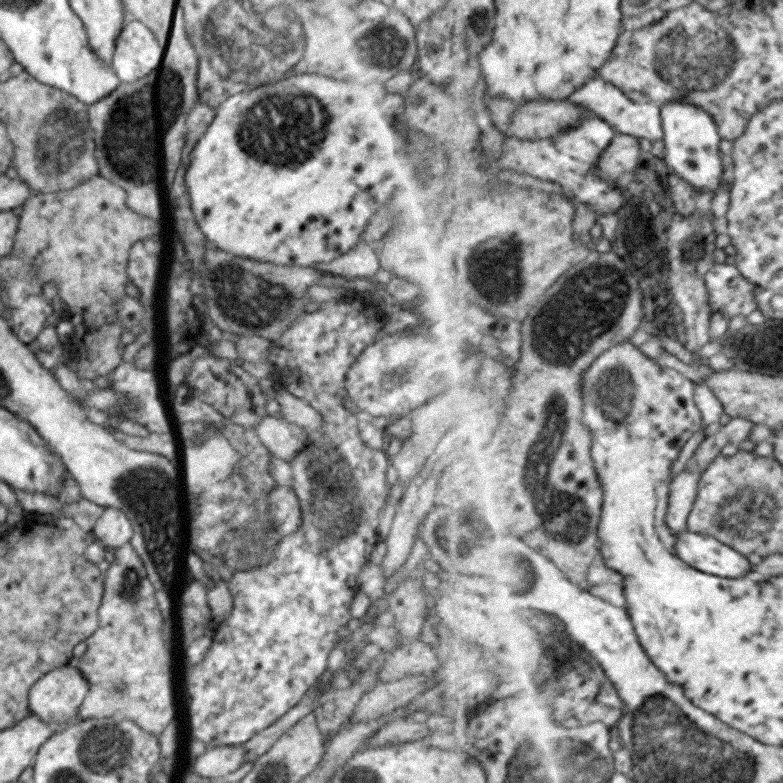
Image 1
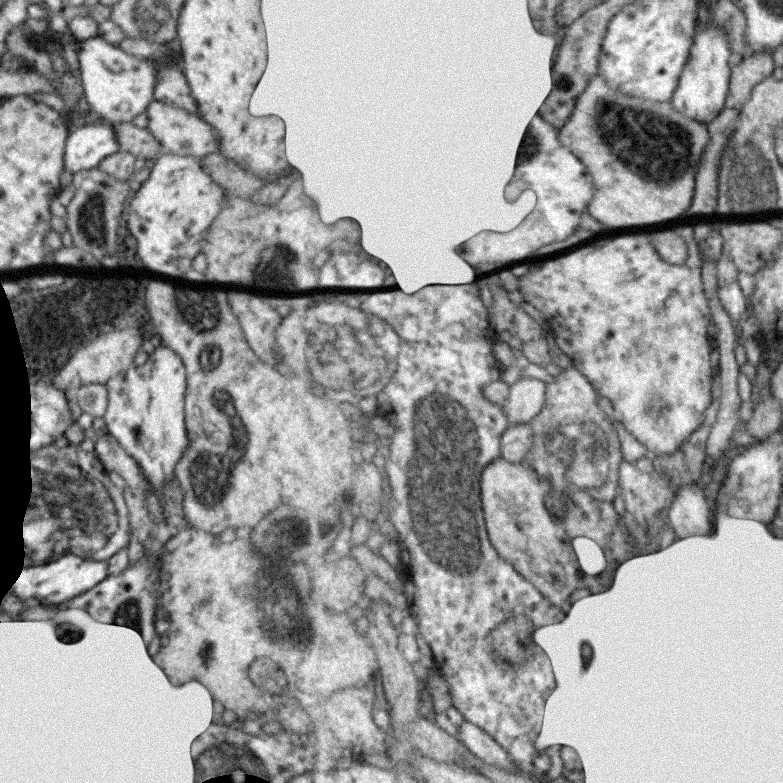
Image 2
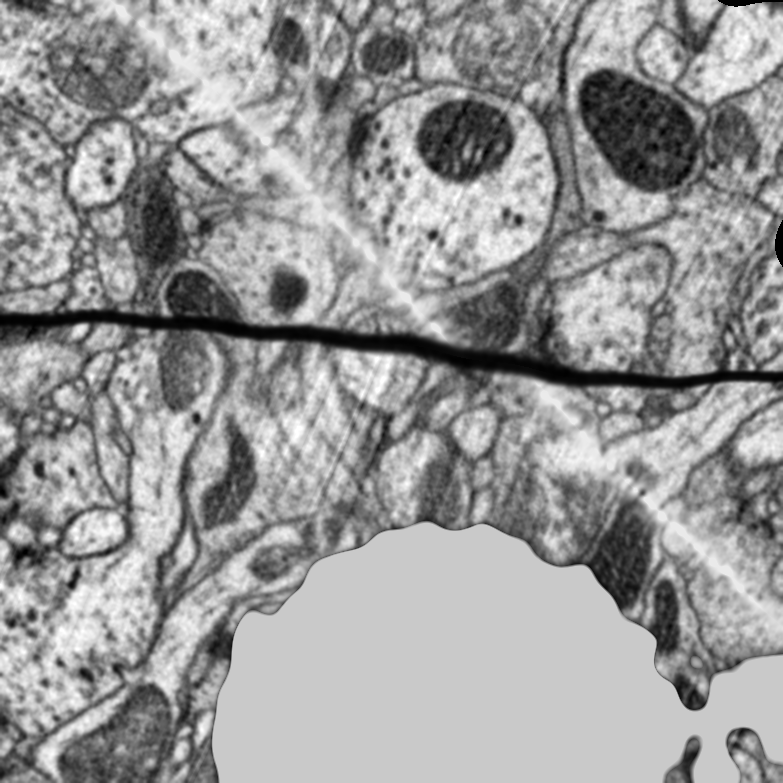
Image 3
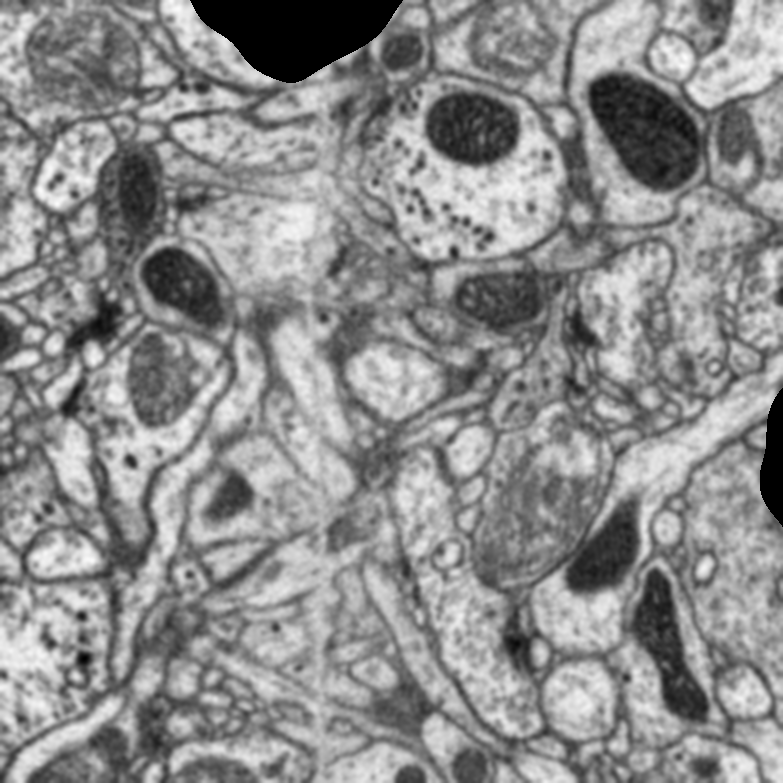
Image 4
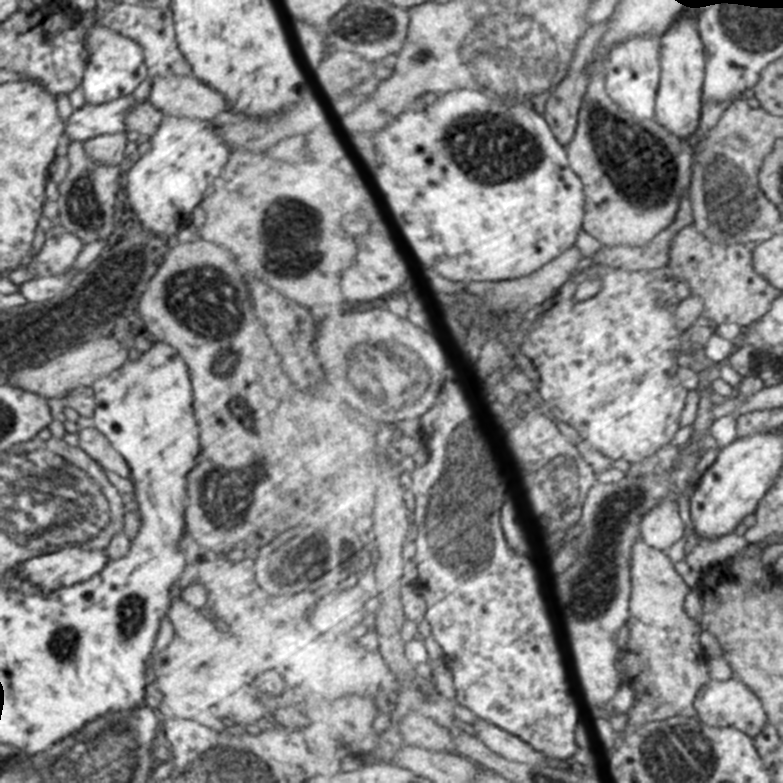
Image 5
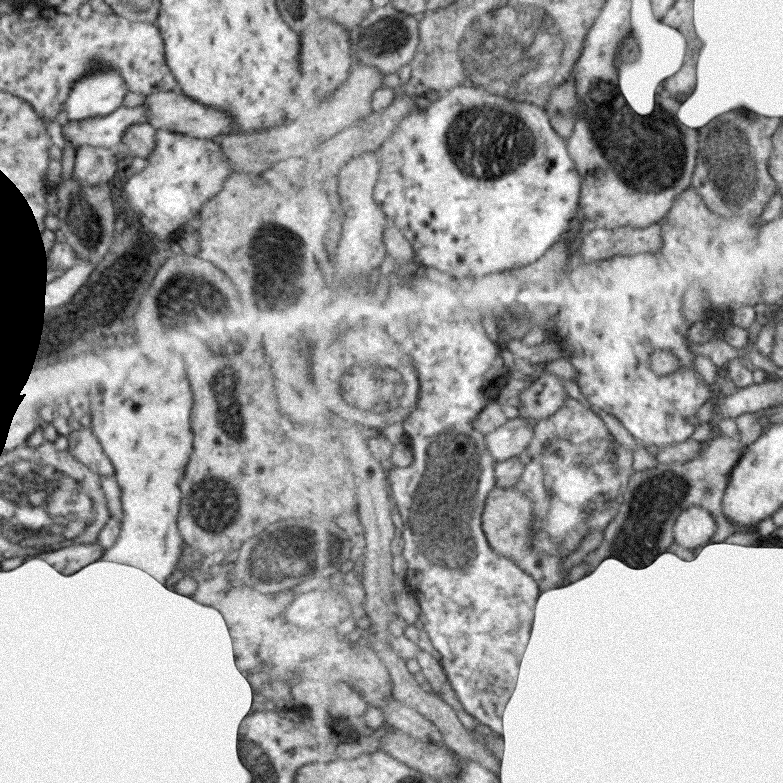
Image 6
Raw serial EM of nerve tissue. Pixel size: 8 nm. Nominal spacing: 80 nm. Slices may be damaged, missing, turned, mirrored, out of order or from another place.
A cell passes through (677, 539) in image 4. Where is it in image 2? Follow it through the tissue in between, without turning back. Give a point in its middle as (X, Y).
(691, 516)

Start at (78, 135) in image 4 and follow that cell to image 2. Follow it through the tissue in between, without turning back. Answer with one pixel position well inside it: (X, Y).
(116, 87)

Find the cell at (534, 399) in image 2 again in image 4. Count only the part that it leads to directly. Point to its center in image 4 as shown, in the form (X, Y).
(468, 453)

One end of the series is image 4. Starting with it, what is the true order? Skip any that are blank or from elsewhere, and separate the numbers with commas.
4, 3, 1, 6, 5, 2

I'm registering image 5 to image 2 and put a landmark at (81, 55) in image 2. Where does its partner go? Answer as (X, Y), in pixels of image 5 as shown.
(81, 37)

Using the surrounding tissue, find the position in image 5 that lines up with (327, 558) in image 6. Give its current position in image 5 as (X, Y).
(339, 561)

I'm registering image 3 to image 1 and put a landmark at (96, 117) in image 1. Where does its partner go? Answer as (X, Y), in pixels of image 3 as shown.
(702, 120)

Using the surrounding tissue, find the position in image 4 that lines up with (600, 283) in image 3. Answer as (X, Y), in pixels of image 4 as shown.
(615, 275)

